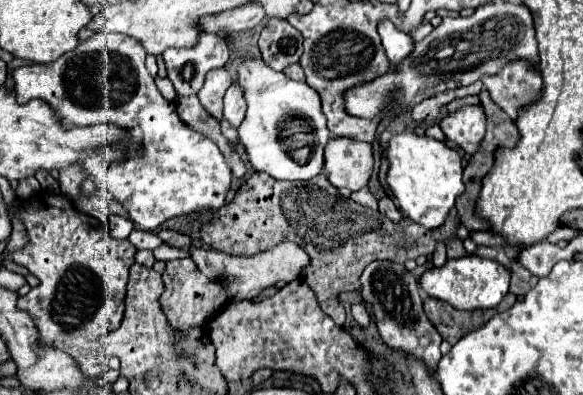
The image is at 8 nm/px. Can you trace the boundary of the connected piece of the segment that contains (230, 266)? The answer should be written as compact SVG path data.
M161 230L159 238L165 244L169 244L169 246L175 246L175 248L181 248L181 250L189 250L191 258L197 262L199 270L205 276L215 276L215 270L219 270L221 272L221 282L227 286L227 292L229 292L231 300L253 300L265 288L275 286L277 282L283 282L283 284L293 282L293 280L299 278L301 270L309 264L307 252L301 246L297 246L295 242L281 242L279 246L275 246L271 250L265 250L261 254L245 258L245 256L233 256L233 254L205 250L205 248L191 248L189 246L189 236L185 236L181 232L175 232L175 230Z

